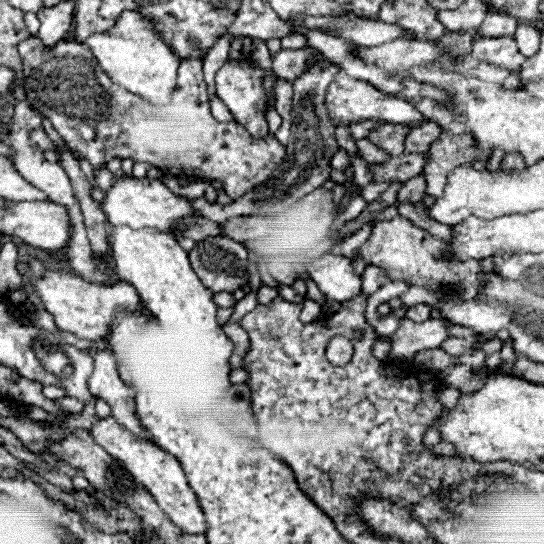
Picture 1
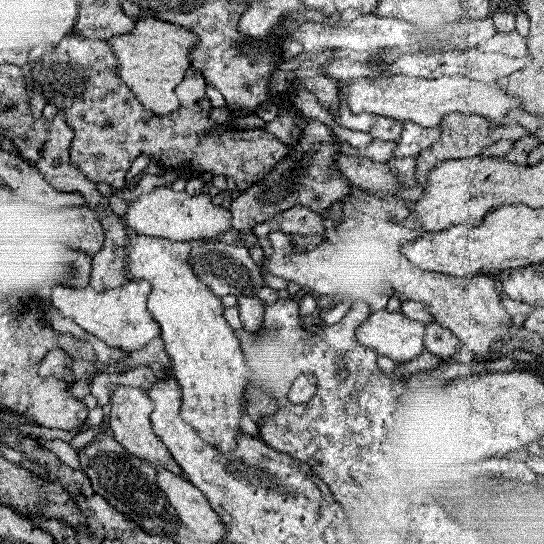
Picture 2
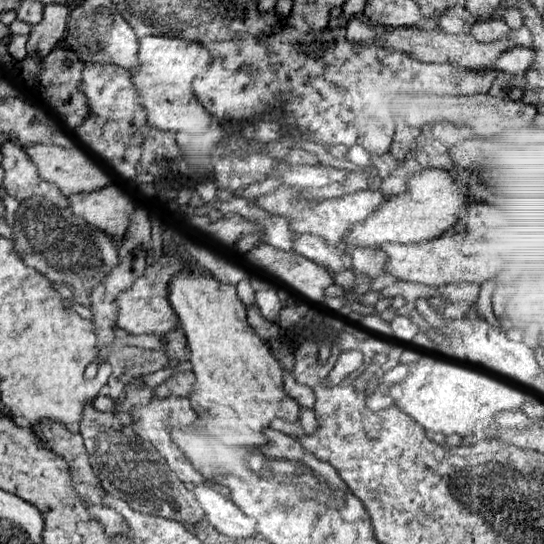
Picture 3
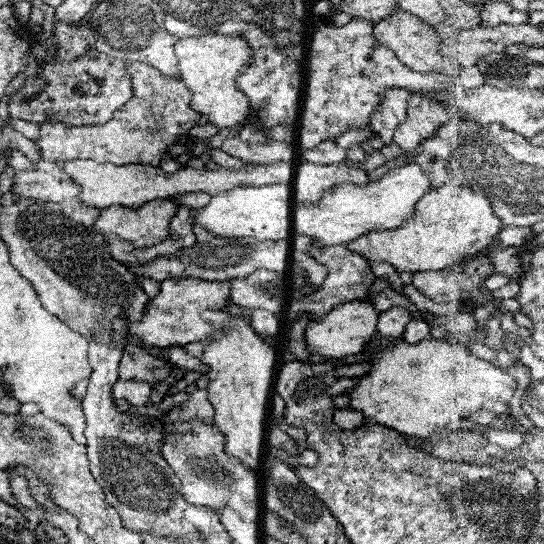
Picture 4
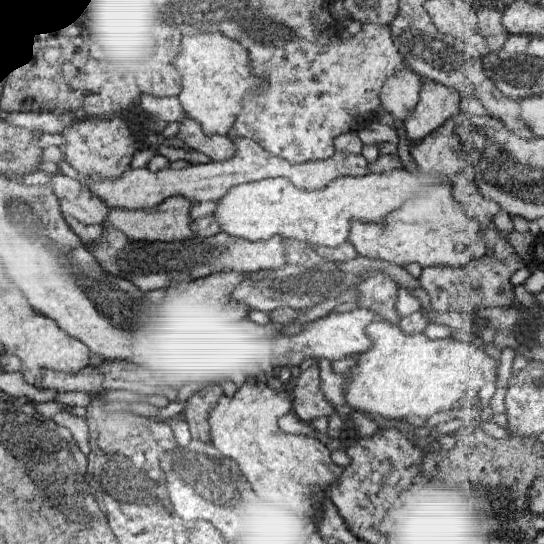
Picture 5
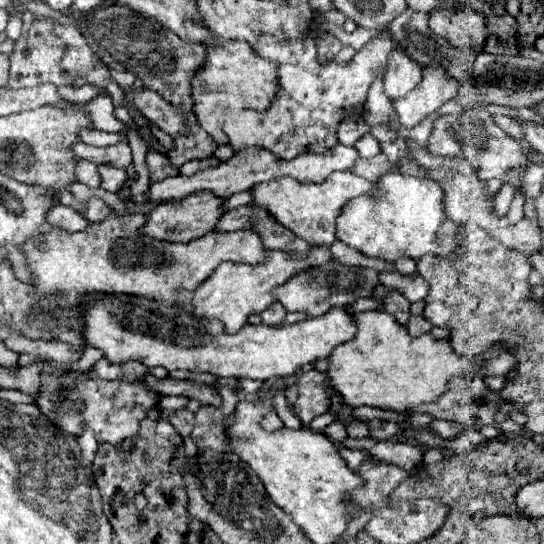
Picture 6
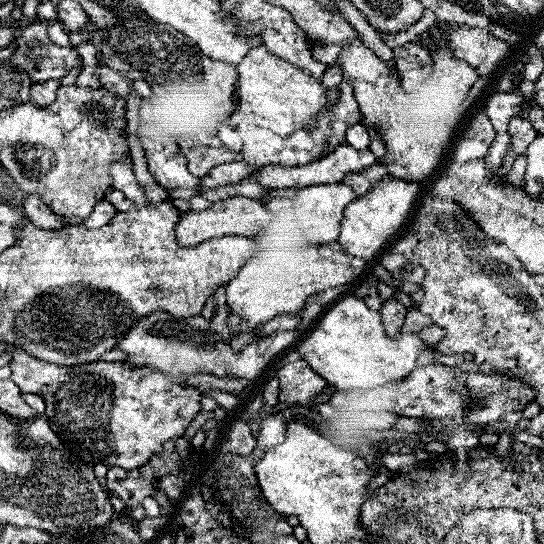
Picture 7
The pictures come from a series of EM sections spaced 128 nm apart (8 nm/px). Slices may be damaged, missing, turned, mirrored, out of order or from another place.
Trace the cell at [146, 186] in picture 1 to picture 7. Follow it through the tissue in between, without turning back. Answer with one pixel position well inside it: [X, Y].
[319, 209]

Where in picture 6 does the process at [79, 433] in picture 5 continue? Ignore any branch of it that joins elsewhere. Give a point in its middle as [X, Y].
[86, 440]

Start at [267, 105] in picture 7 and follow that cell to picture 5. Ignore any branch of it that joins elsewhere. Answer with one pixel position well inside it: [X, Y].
[216, 73]

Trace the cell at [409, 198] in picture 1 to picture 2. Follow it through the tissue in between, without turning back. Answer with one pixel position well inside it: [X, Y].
[406, 167]

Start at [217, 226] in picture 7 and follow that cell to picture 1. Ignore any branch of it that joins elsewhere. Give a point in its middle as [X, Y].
[44, 226]

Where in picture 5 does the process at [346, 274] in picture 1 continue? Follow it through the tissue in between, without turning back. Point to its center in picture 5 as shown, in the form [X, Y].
[152, 266]

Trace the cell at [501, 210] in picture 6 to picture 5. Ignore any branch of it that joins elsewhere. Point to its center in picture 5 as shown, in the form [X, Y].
[503, 222]

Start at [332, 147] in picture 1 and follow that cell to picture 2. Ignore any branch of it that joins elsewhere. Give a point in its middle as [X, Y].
[306, 177]

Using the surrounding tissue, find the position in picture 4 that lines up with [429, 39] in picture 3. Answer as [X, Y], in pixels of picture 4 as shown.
[422, 30]

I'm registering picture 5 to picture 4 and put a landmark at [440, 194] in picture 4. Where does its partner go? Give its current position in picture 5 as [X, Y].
[452, 194]

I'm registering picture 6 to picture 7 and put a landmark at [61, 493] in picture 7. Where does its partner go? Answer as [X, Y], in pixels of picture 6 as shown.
[50, 486]

